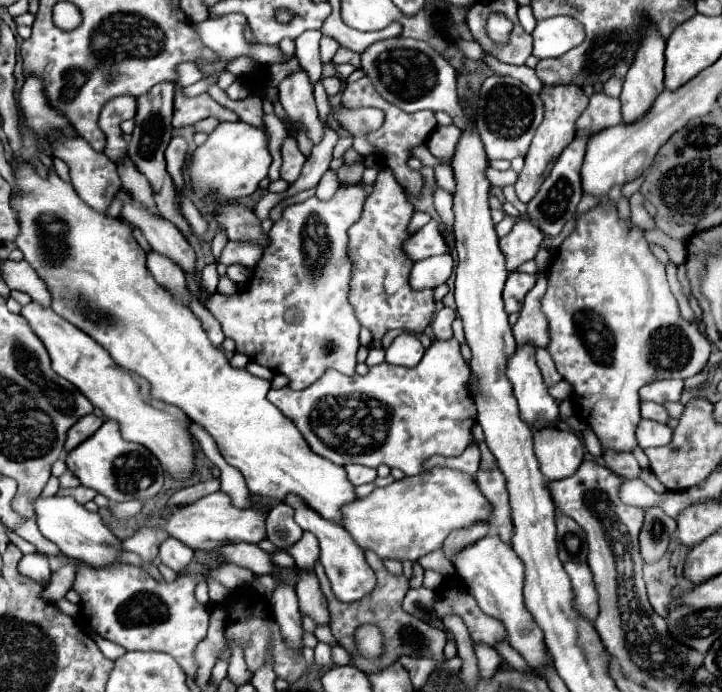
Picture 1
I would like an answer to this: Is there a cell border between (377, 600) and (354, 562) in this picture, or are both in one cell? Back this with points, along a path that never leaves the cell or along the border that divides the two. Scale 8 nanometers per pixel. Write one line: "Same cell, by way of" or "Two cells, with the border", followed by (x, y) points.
Two cells, with the border (319, 559), (335, 596), (343, 602), (354, 602), (367, 597), (376, 586), (374, 570), (367, 564), (364, 551)

